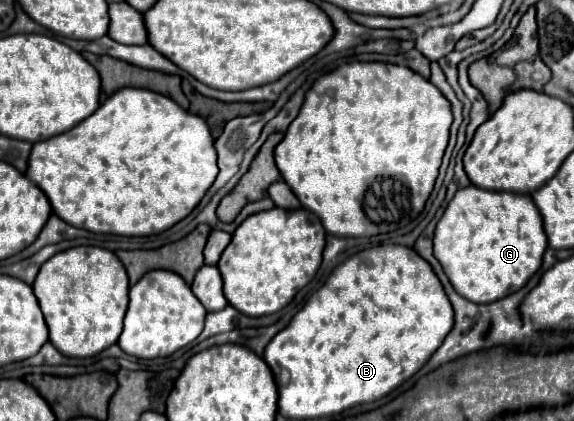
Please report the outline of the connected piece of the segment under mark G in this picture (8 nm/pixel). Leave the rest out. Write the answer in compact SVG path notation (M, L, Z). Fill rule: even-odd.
M476 186L460 188L454 194L434 234L434 256L444 266L444 272L448 274L456 292L470 302L494 302L496 298L518 292L540 268L546 246L548 240L542 230L542 218L530 194L488 192Z

